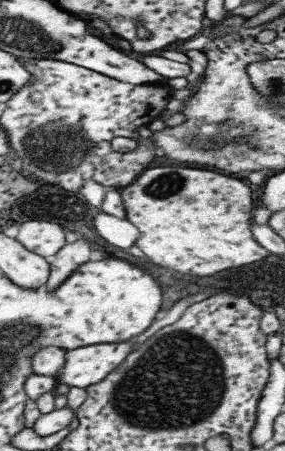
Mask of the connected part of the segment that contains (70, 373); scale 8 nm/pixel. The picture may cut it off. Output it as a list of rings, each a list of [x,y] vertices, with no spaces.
[[[129,339],[121,343],[99,343],[65,350],[65,362],[55,377],[56,383],[81,389],[96,384],[114,371],[125,356],[133,351],[133,342]]]

